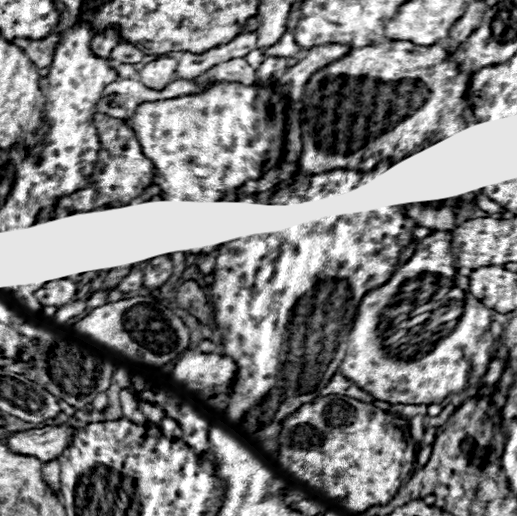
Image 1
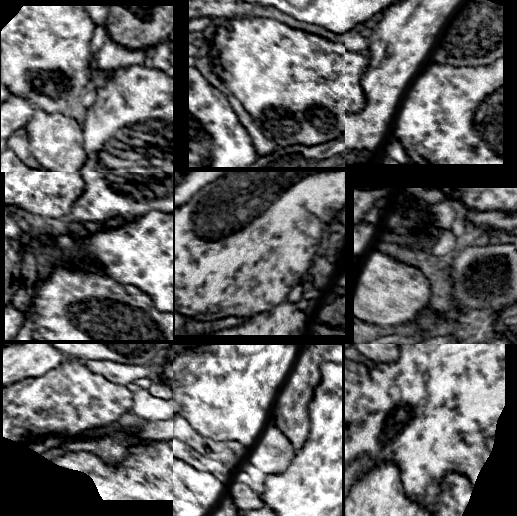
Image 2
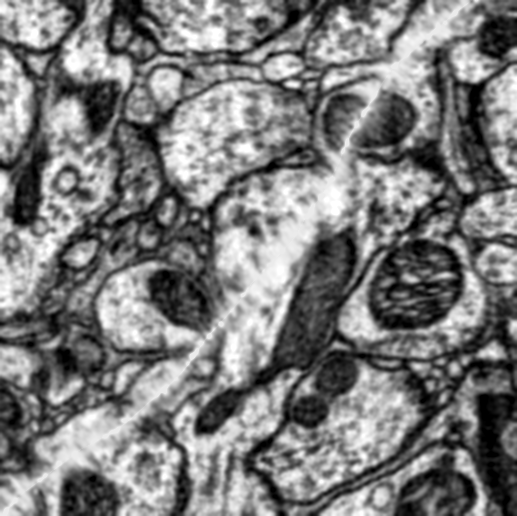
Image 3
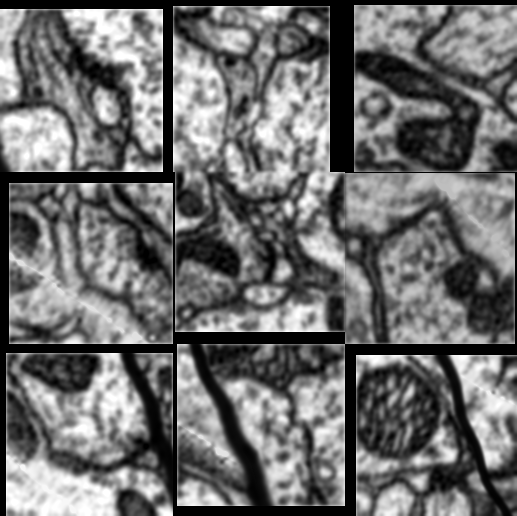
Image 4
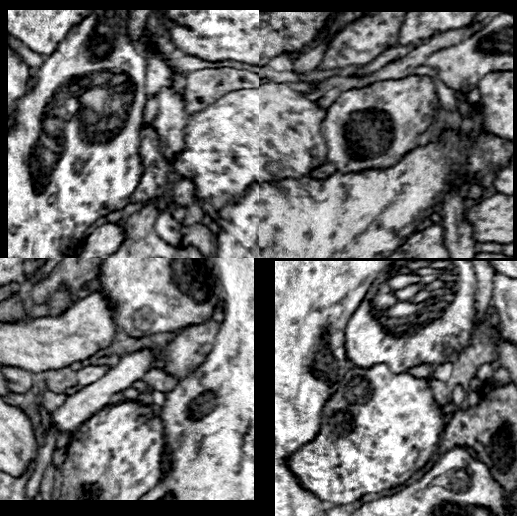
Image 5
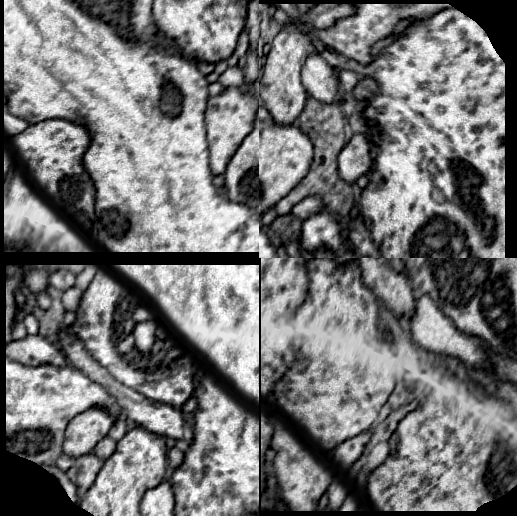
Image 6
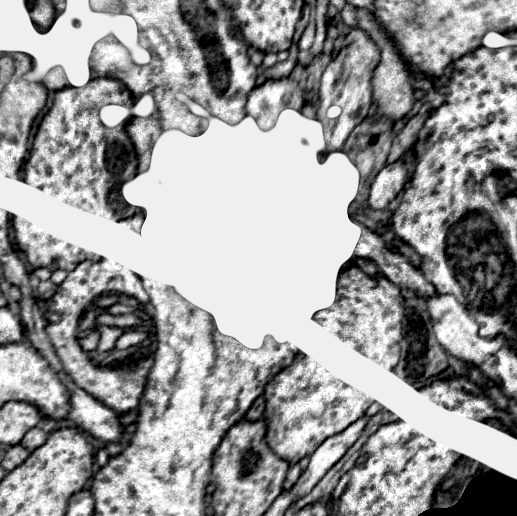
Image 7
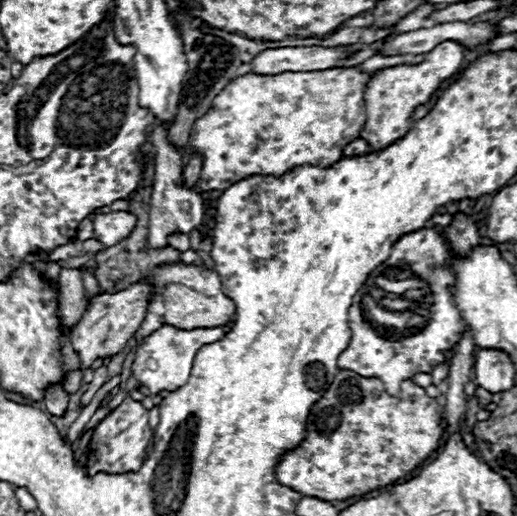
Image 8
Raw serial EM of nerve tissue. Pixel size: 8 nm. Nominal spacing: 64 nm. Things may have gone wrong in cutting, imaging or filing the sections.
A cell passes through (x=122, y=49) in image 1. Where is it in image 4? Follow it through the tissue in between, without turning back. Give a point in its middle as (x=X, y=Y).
(x=290, y=39)

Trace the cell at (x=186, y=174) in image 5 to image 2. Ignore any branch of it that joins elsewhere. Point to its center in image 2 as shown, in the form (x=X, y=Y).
(x=251, y=388)

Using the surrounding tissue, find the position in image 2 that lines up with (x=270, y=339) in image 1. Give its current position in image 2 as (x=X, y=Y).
(x=276, y=215)

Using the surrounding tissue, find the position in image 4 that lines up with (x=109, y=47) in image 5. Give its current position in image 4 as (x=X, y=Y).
(x=496, y=157)

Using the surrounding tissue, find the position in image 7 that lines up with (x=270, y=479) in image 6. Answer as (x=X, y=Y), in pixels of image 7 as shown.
(x=203, y=515)

